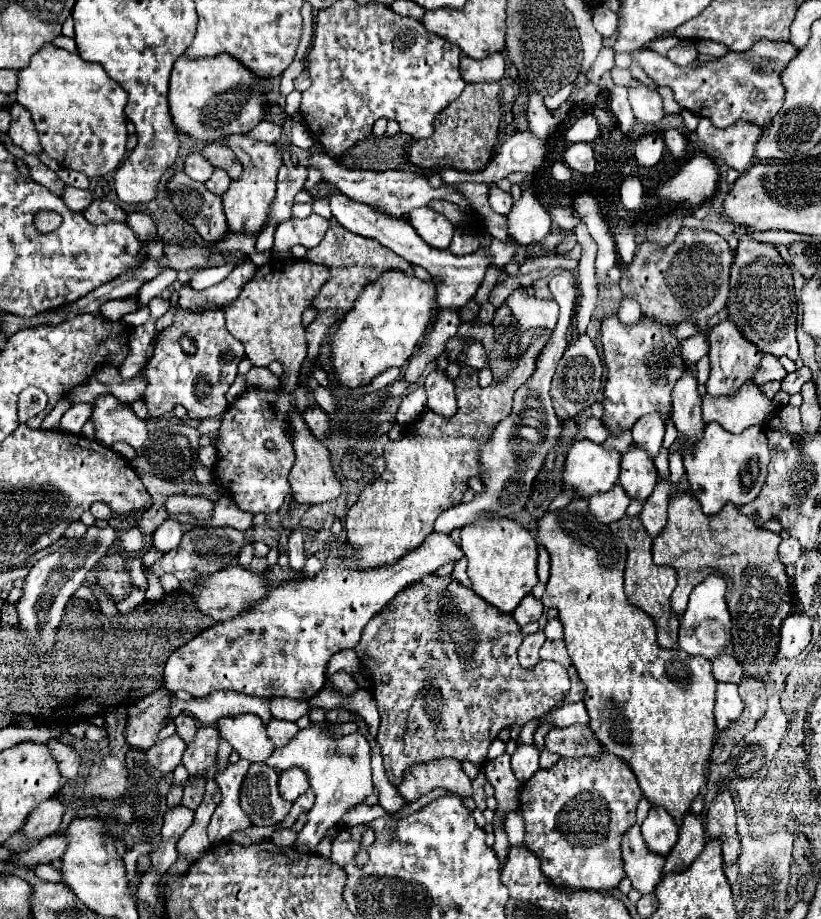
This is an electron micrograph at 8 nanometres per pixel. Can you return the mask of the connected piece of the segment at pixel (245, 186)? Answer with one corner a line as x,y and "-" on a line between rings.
231,135
229,145
243,165
243,175
231,181
229,191
223,193
223,211
227,217
227,225
231,231
259,233
259,229
267,221
269,205
275,197
275,181
277,181
277,171
283,165
283,155
277,149
277,145
253,141
245,135

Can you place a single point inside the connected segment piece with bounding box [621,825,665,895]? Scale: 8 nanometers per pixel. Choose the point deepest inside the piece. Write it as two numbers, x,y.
643,867

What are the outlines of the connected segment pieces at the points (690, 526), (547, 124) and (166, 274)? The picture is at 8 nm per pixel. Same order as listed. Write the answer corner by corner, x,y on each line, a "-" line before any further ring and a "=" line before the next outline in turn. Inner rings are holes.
677,491
667,509
667,523
663,531
653,539
653,561
657,565
671,565
677,571
677,587
671,593
671,607
675,613
683,613
689,593
709,573
717,573
727,579
727,607
731,613
733,651
743,665
743,673
749,677
761,677
769,671
775,659
775,647
779,641
781,621
791,613
789,579
783,563
777,559
777,547
781,537
767,529
755,527
733,503
727,503
715,517
707,517
701,511
699,501
691,493
=
531,93
529,95
529,107
527,107
527,119
529,119
529,129
543,141
549,141
555,133
557,121
555,117
547,111
541,95
=
161,267
159,275
157,275
151,283
143,285
143,291
139,291
139,303
141,303
141,307
147,305
153,297
157,297
157,295
161,295
163,291
167,291
167,289
175,283
177,273
179,273
179,271
173,269
173,267

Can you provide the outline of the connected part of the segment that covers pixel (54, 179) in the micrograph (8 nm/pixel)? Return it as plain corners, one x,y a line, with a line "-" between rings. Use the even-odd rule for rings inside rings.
29,155
29,157
23,159
23,161
31,167
31,179
35,179
35,181
41,183
43,187
47,187
51,193
61,195
61,191
65,189
65,183
57,177
55,171
47,169
47,167
37,159
37,155

